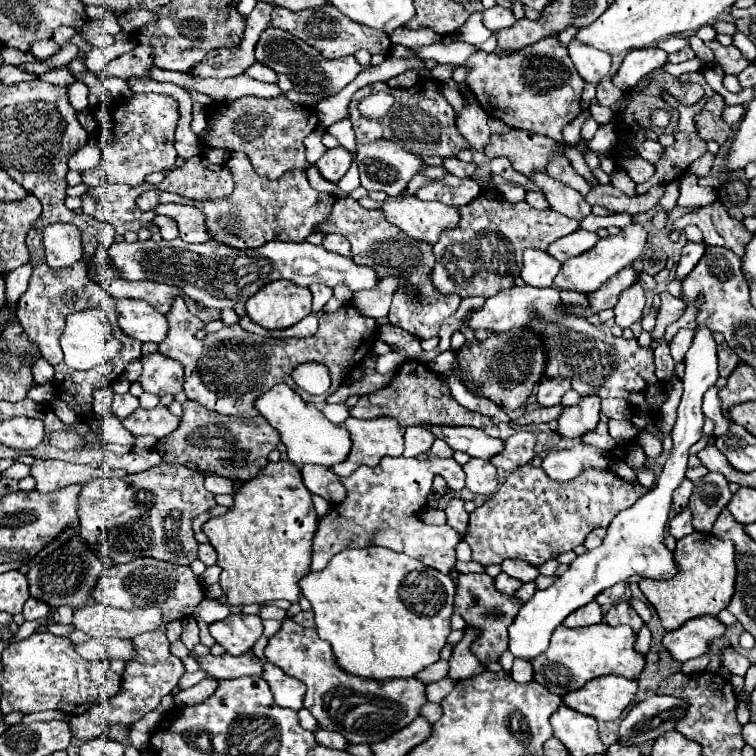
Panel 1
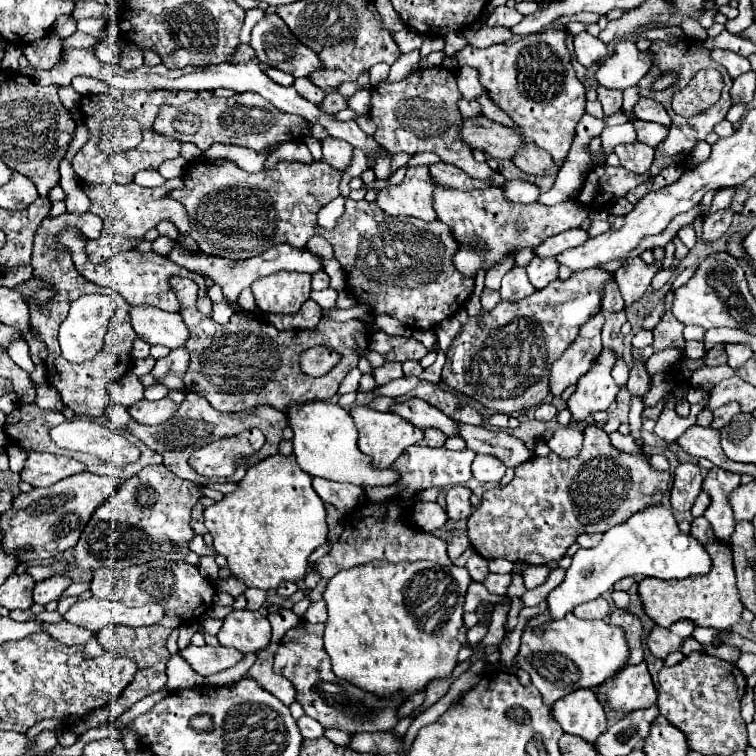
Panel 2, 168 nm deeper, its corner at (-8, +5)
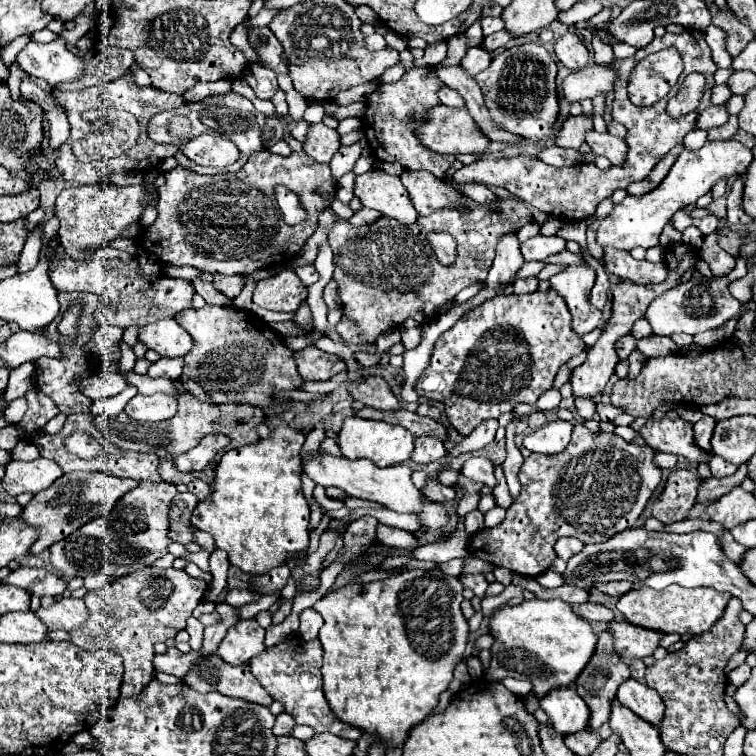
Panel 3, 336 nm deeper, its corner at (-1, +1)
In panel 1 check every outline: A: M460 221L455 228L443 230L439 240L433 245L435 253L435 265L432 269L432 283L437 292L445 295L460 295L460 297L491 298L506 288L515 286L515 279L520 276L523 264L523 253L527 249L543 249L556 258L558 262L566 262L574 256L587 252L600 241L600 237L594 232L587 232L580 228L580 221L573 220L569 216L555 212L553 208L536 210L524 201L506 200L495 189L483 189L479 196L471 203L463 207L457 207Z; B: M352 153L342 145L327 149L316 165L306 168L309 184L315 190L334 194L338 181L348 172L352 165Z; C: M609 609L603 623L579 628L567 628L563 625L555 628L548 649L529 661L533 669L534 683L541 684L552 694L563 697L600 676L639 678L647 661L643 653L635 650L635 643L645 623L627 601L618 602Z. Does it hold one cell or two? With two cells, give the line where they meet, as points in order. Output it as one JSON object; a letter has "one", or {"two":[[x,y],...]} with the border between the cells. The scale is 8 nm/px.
{"A":{"two":[[580,228],[555,239],[545,249]]},"B":{"two":[[316,165],[316,169],[324,178],[336,183]]},"C":{"two":[[604,622],[612,626],[626,624],[636,635]]}}

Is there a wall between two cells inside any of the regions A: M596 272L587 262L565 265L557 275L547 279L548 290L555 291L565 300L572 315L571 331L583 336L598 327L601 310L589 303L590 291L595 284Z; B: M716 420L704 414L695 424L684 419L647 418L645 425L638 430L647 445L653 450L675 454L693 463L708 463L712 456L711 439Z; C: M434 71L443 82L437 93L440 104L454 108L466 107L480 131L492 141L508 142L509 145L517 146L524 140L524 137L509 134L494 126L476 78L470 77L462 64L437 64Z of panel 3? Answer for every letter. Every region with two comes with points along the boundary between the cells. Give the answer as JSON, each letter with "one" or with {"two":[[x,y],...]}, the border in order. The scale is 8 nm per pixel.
{"A":"one","B":{"two":[[693,424],[693,442],[699,449],[711,454]]},"C":{"two":[[443,84],[446,84],[459,94],[465,106]]}}

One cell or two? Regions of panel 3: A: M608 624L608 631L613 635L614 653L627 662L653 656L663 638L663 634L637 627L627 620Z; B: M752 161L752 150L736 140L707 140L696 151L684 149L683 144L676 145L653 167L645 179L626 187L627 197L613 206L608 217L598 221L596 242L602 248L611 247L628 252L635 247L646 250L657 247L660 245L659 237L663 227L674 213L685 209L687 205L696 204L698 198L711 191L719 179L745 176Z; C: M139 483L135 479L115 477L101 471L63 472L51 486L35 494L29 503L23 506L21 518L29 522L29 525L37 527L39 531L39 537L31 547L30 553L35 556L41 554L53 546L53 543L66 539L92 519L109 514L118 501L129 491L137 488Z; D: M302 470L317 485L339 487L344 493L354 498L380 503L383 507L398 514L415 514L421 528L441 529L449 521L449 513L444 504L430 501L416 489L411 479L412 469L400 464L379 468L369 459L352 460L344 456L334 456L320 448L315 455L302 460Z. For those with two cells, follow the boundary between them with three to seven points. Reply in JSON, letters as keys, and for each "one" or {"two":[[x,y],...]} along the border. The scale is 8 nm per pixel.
{"A":"one","B":{"two":[[683,148],[664,177],[654,188],[638,195],[628,194]]},"C":"one","D":"one"}

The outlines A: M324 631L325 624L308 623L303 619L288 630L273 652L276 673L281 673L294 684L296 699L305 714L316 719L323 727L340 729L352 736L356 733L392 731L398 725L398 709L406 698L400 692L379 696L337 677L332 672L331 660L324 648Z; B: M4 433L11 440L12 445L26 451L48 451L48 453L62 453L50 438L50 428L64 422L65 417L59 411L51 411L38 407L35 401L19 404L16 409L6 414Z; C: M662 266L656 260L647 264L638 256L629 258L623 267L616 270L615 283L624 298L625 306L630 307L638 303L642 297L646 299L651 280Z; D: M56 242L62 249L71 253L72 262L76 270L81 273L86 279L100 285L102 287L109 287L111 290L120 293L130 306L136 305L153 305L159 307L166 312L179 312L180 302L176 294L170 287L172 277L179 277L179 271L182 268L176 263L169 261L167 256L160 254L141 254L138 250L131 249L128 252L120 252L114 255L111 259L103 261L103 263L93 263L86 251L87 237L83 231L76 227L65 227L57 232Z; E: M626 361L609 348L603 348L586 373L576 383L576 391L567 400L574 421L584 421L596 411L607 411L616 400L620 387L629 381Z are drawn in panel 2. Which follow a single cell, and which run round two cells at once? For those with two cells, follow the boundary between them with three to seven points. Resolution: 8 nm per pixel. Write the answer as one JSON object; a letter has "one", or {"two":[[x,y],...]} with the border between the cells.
{"A":"one","B":"one","C":"one","D":"one","E":{"two":[[617,355],[610,374],[615,383],[620,386]]}}

